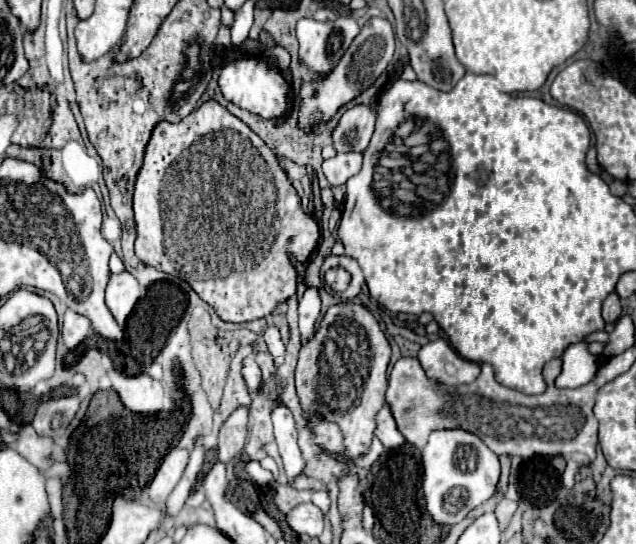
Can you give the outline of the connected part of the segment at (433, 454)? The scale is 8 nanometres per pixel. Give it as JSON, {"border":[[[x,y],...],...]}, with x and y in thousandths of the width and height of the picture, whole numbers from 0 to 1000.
{"border":[[[706,789],[706,792],[681,792],[675,800],[675,814],[662,833],[662,858],[665,858],[665,914],[671,928],[671,943],[678,947],[681,961],[712,969],[734,943],[766,917],[775,914],[781,884],[785,884],[785,844],[775,829],[763,822],[763,814],[728,789]]]}

